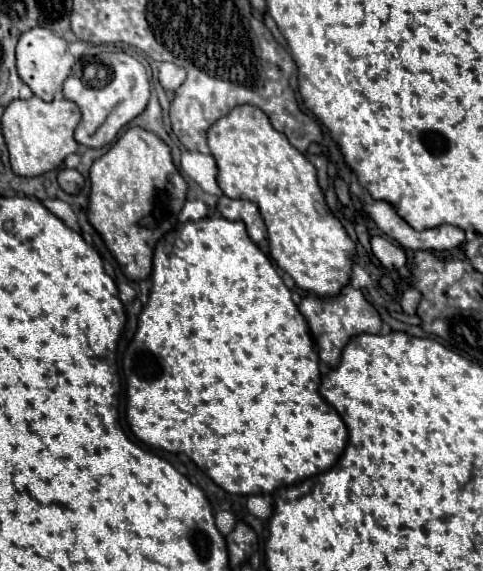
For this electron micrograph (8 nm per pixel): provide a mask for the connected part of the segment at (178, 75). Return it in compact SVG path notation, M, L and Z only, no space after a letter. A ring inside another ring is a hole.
M159 63L159 81L163 85L163 89L175 91L183 81L185 81L185 69L175 65L175 63Z

